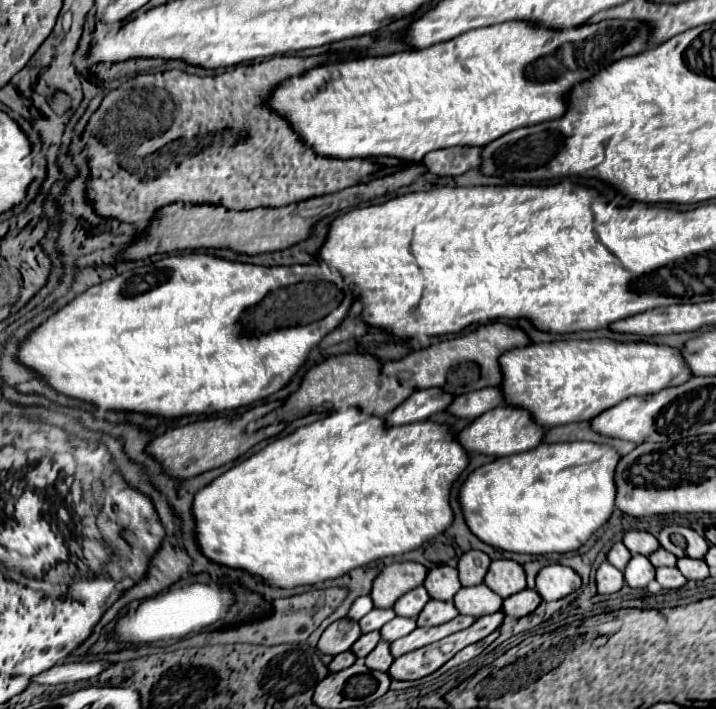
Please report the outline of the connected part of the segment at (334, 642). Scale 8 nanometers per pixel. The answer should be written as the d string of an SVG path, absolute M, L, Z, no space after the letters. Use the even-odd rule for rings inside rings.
M346 618L336 620L320 636L318 650L322 654L336 656L340 652L346 652L354 644L354 640L358 640L358 636L362 636L358 622L352 622L352 620L346 620Z

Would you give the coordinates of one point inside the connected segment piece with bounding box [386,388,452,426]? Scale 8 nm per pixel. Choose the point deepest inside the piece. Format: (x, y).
(419, 405)

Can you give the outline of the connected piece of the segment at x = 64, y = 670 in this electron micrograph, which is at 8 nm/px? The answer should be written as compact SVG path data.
M72 662L72 664L56 664L46 674L38 674L30 678L32 684L62 684L62 682L78 682L86 678L94 678L104 670L106 662Z

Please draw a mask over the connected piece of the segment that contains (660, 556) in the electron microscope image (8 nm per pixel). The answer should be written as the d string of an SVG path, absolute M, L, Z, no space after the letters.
M658 548L656 552L652 552L652 554L648 556L648 560L650 560L650 564L654 564L656 568L658 568L658 566L674 566L674 564L676 564L676 556L672 556L670 552L666 552L664 548Z

